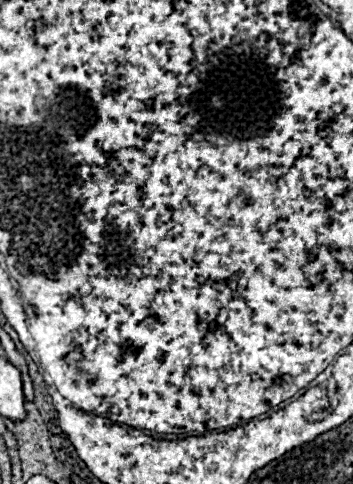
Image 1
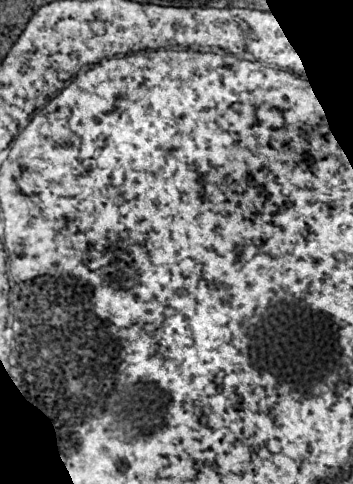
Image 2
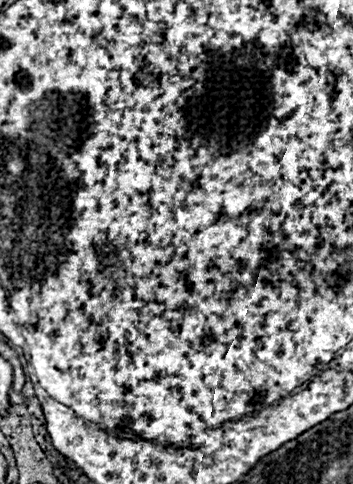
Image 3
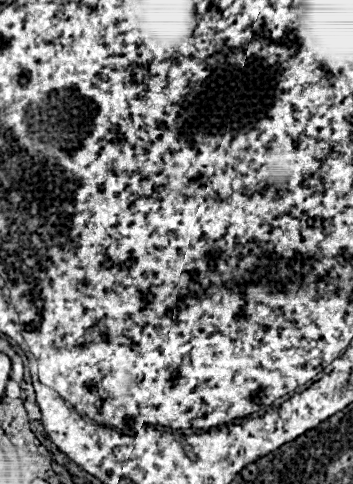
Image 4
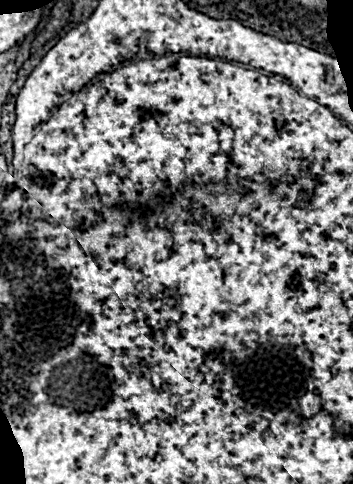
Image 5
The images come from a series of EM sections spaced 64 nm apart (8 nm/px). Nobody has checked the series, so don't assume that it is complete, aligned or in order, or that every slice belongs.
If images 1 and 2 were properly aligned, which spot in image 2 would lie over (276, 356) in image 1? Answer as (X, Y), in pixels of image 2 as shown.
(210, 95)

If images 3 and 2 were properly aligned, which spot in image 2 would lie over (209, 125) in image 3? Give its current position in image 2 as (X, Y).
(265, 336)

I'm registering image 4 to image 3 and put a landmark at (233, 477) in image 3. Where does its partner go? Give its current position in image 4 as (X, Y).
(232, 479)

